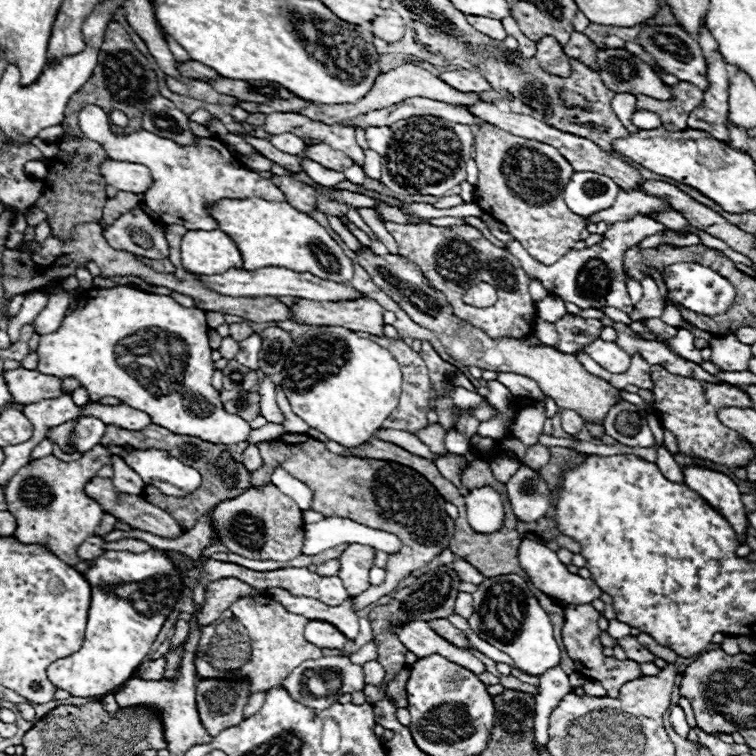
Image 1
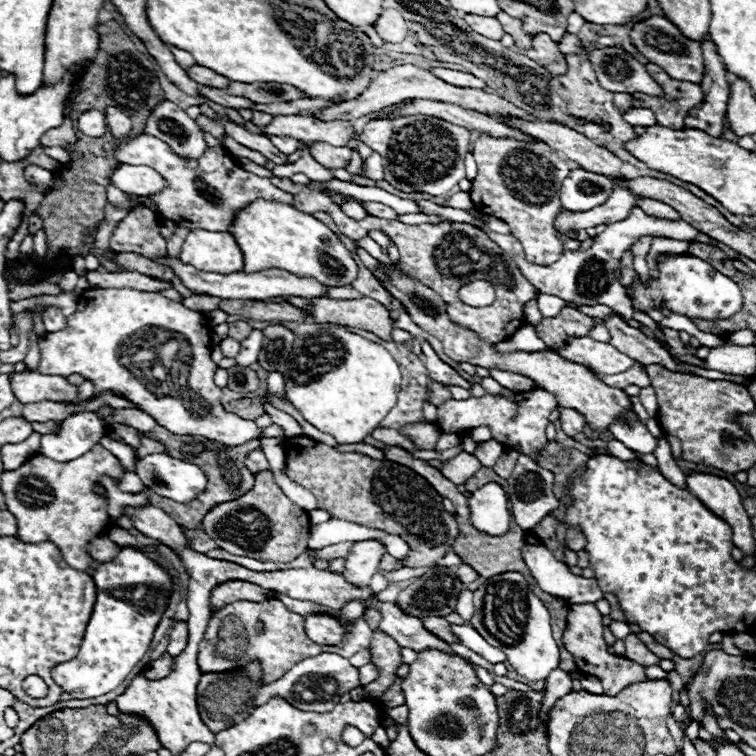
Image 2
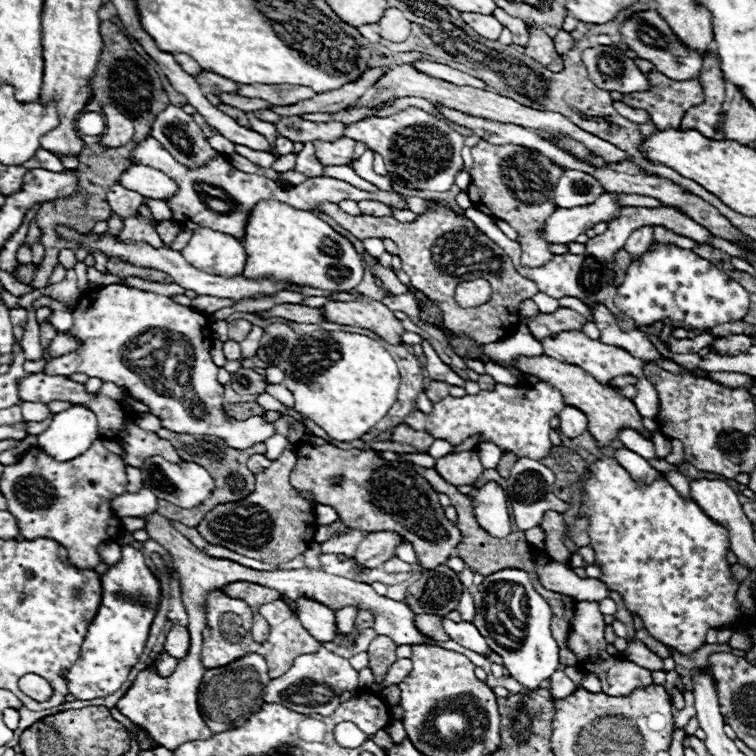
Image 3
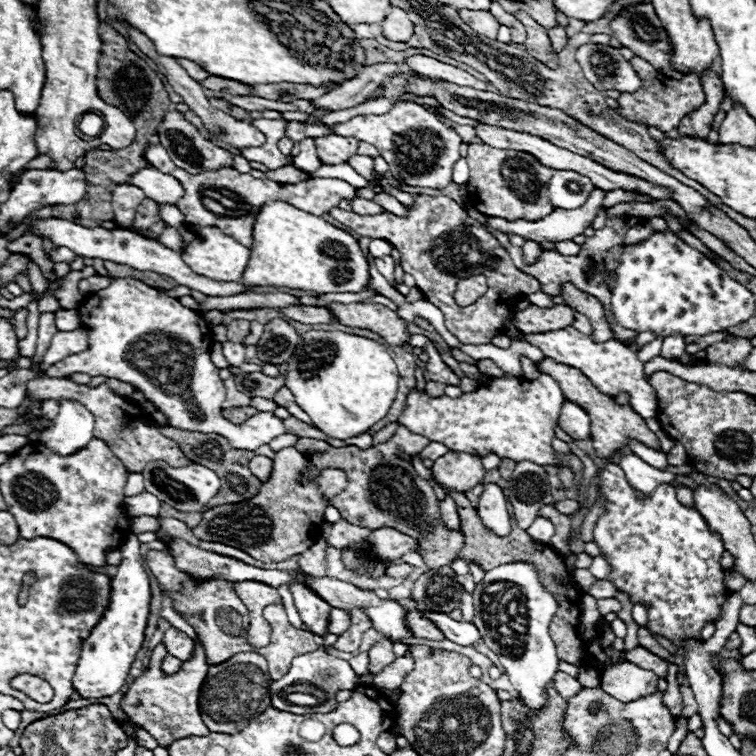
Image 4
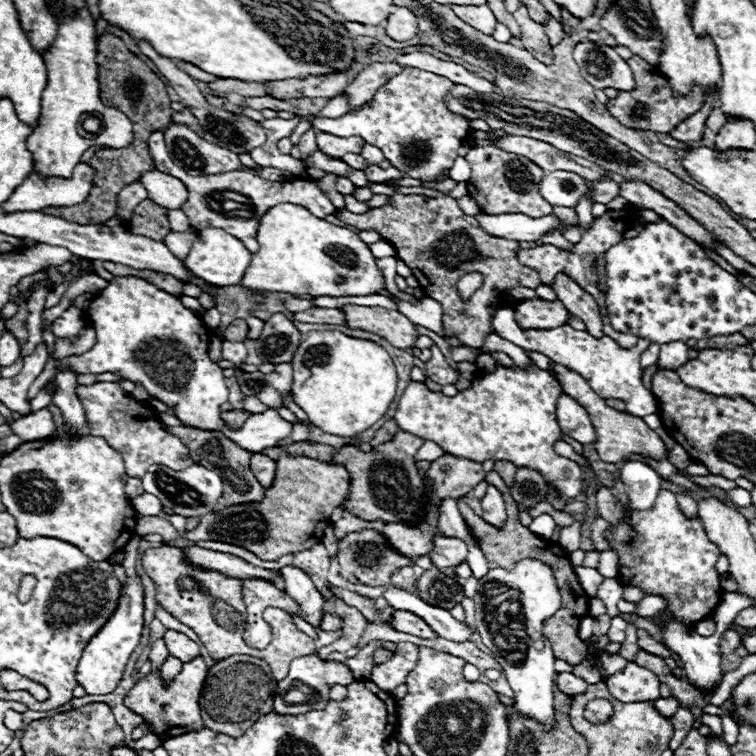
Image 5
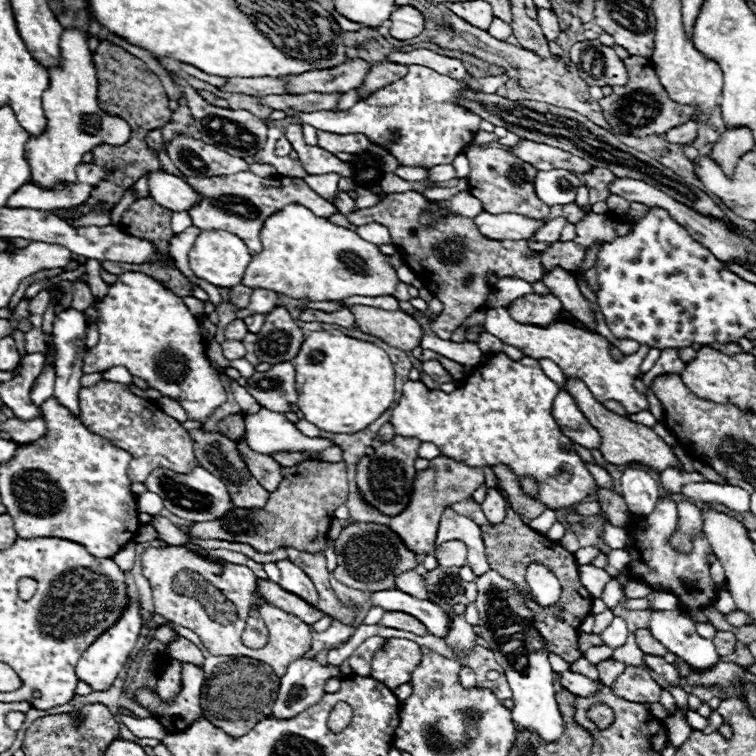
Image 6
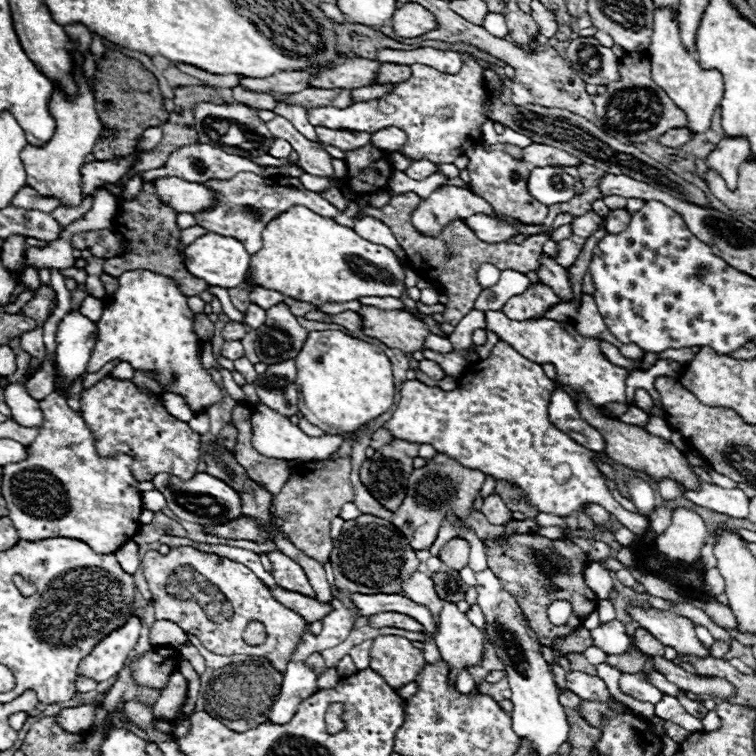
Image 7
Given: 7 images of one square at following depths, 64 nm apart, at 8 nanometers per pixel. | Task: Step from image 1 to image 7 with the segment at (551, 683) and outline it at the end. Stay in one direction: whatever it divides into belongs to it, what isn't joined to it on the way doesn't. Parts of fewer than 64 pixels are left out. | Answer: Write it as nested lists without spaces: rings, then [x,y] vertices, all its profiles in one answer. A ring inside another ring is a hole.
[[[568,672],[566,674],[566,688],[574,692],[576,696],[582,696],[582,700],[592,702],[610,702],[614,700],[608,692],[606,684],[598,676],[590,676],[584,672]]]

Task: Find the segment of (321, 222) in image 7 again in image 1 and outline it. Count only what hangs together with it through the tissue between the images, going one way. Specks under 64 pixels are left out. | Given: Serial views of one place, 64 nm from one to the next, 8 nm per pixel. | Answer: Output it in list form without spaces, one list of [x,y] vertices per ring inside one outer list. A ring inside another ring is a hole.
[[[246,198],[246,200],[220,200],[214,210],[214,218],[228,236],[232,236],[234,244],[242,252],[246,270],[258,270],[266,266],[288,268],[294,272],[310,272],[322,280],[330,282],[350,282],[354,276],[354,264],[344,254],[340,244],[328,234],[324,226],[320,226],[314,218],[304,212],[294,210],[288,202],[268,202],[262,198]]]

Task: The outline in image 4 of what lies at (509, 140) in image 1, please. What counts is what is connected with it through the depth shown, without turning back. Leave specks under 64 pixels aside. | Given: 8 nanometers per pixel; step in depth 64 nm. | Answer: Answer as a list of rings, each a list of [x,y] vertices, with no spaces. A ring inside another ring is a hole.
[[[470,144],[468,148],[468,166],[470,166],[470,180],[468,180],[468,200],[474,208],[486,216],[502,216],[502,218],[526,218],[526,220],[540,220],[554,212],[546,196],[546,180],[550,178],[552,168],[542,166],[534,156],[526,152],[514,150],[500,150],[488,144]],[[526,240],[522,250],[524,252],[524,261],[526,264],[532,264],[537,260],[543,248],[537,242]]]

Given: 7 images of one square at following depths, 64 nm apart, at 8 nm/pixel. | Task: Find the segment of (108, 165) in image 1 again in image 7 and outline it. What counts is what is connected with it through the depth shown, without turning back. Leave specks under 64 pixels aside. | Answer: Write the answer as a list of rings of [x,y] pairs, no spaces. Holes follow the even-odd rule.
[[[176,176],[158,178],[156,192],[164,204],[170,204],[176,212],[188,212],[188,214],[210,210],[218,202],[216,194],[204,184],[186,182]]]

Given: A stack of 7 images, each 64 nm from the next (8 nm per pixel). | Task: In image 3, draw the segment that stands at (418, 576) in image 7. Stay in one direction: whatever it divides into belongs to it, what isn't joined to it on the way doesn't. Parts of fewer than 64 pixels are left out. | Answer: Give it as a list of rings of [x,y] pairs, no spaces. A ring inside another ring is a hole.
[[[392,558],[392,560],[388,560],[388,562],[384,564],[384,572],[388,572],[388,574],[398,574],[398,572],[412,572],[412,570],[414,570],[414,566],[412,566],[412,564],[406,564],[406,562],[398,560],[398,558]]]

